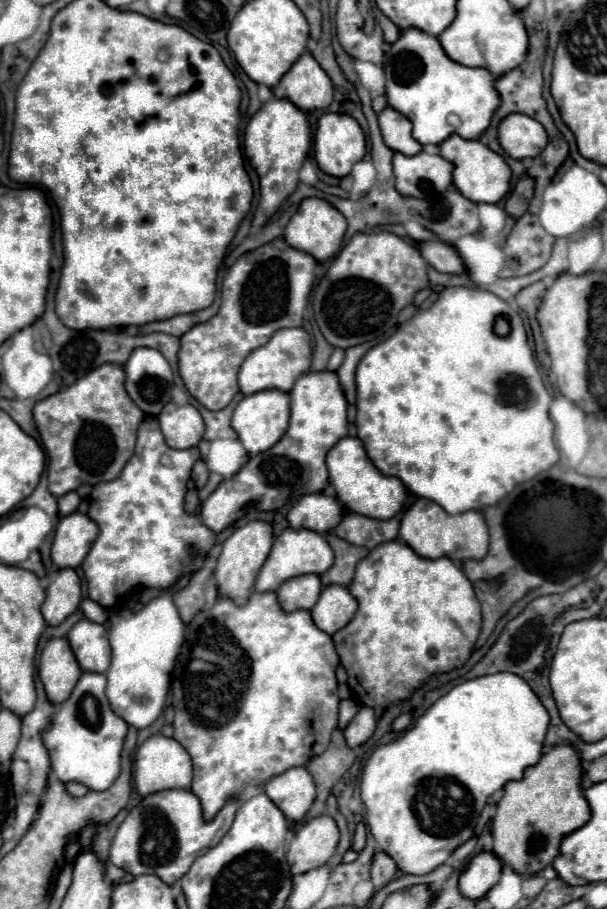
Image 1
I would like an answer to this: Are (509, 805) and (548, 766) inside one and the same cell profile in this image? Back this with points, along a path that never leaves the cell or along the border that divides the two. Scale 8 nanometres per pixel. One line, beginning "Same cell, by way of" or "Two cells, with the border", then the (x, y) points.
Same cell, by way of (537, 788)

